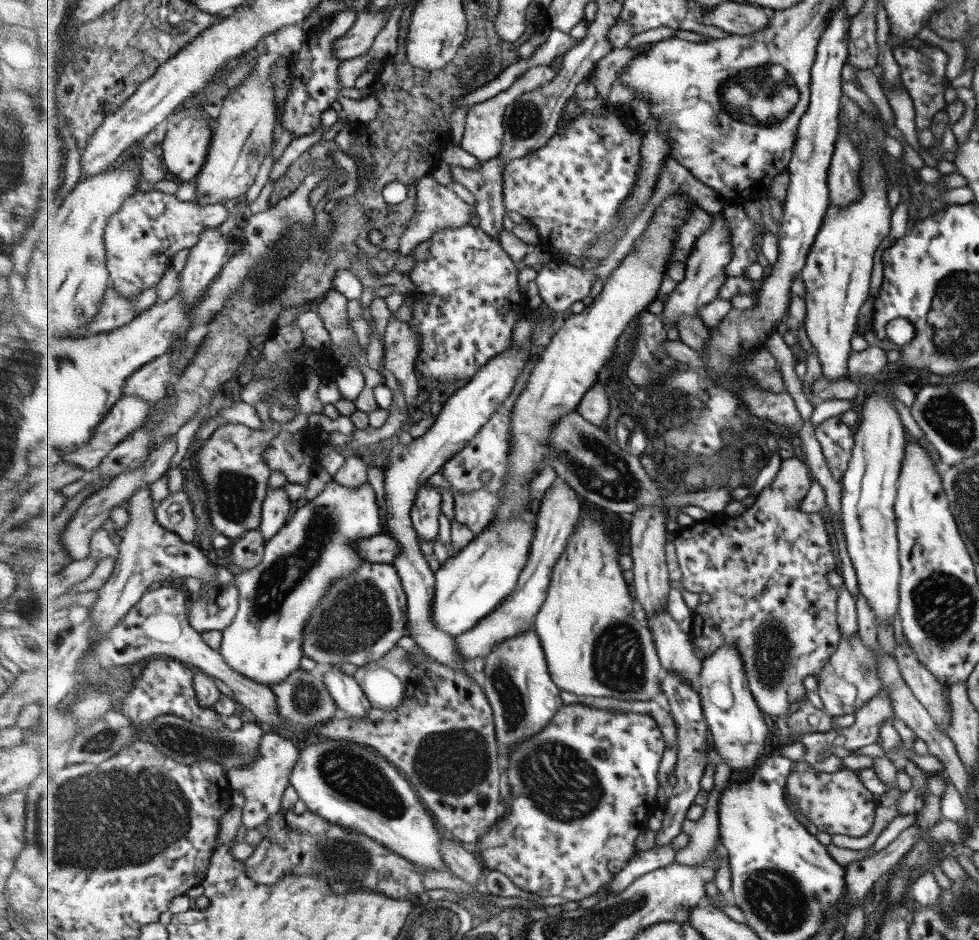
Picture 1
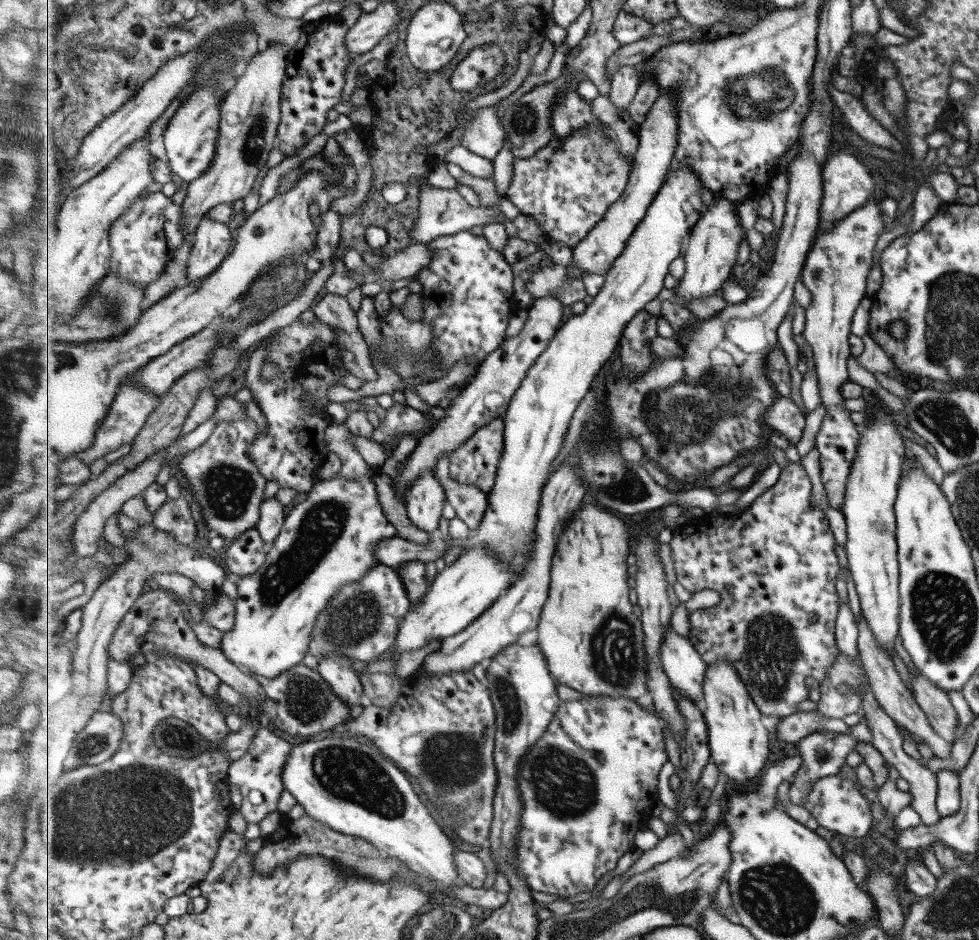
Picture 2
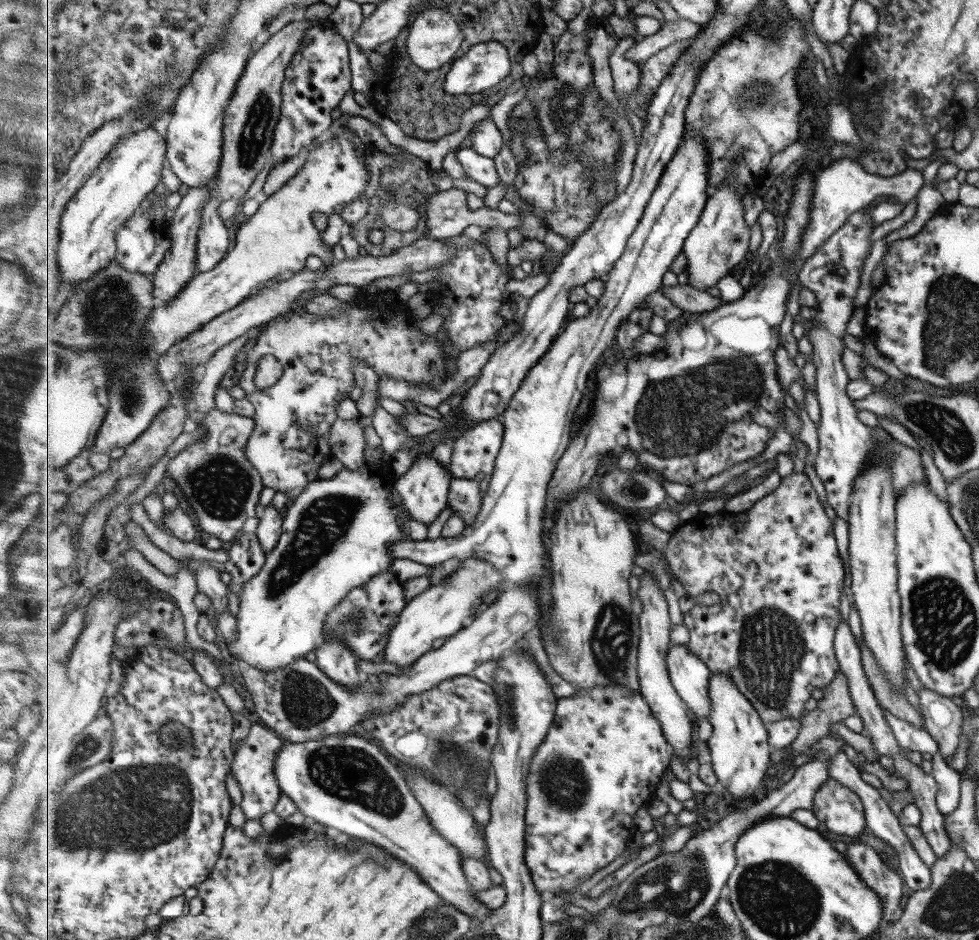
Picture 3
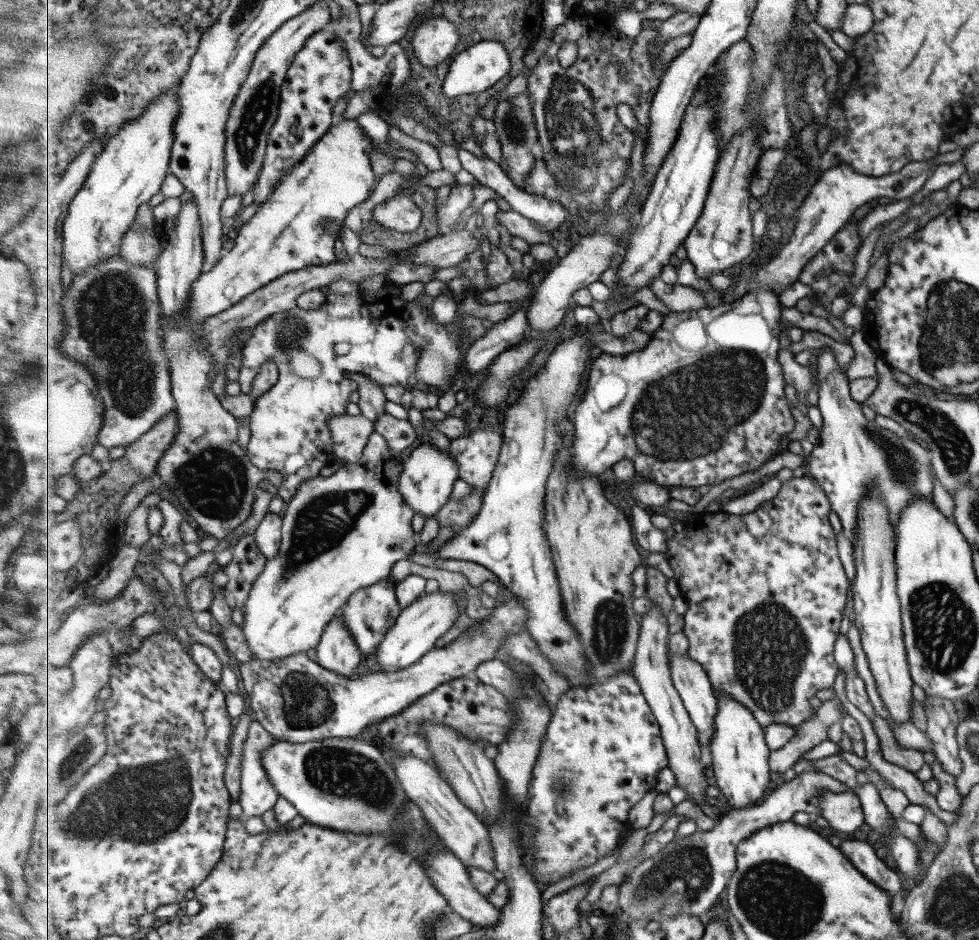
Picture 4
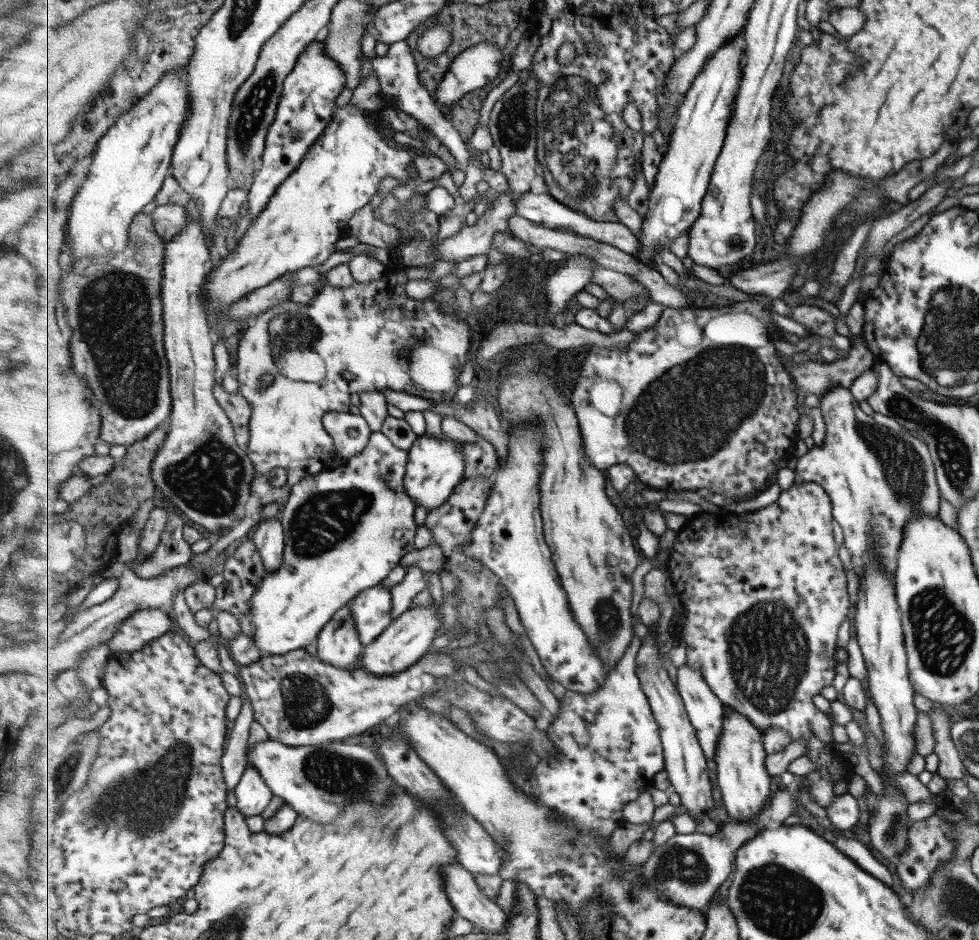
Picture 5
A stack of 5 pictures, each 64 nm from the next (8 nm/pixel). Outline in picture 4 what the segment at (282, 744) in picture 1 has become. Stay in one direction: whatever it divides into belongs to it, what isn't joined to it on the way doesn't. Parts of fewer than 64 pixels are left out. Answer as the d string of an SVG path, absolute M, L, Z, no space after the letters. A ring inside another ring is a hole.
M254 721L250 728L250 738L242 760L242 798L241 806L247 820L261 817L268 810L275 809L280 800L270 774L266 770L264 751L278 743L278 738L259 722Z

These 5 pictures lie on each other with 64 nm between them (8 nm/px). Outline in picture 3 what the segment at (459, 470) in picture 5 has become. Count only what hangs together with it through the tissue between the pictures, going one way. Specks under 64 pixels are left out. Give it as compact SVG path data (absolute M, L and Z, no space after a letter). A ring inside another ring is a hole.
M432 453L420 454L411 469L398 480L395 488L402 495L402 501L412 518L429 528L437 522L440 514L450 507L451 482L454 478L451 466L442 464Z

